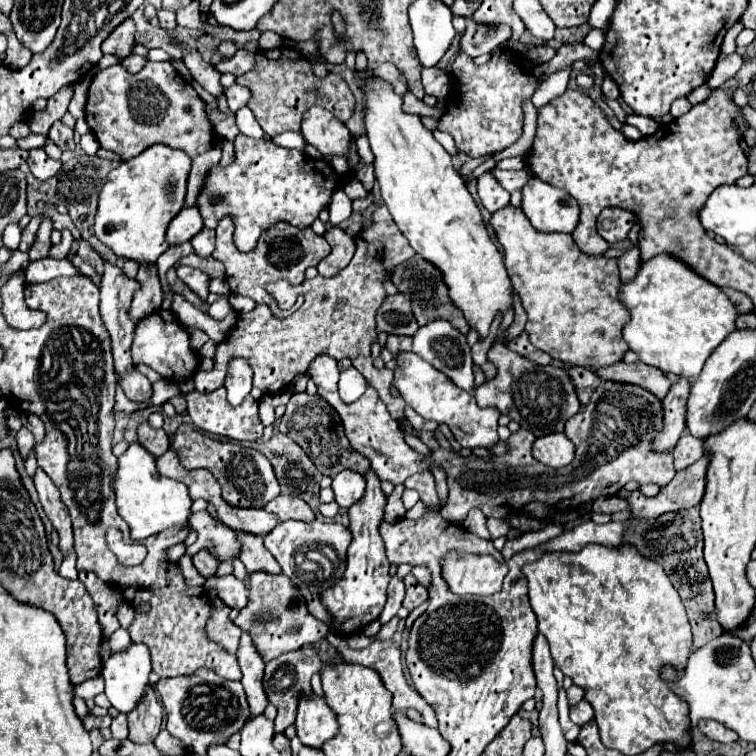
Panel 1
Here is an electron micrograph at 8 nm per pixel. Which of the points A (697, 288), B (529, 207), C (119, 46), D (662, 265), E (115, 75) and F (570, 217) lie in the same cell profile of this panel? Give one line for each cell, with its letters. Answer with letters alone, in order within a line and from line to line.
A D
B F
C
E

